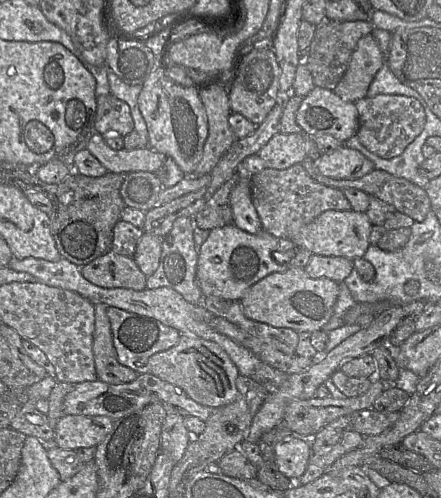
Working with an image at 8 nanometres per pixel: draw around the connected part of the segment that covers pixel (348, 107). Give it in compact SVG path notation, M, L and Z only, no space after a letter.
M316 86L302 102L296 112L296 122L308 136L329 134L342 143L356 135L359 116L355 103L342 100L332 90Z

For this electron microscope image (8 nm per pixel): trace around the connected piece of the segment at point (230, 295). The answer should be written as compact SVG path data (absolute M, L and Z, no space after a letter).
M233 223L213 228L207 239L198 248L196 279L204 297L213 295L226 299L240 300L246 290L265 276L274 272L284 272L289 268L272 257L278 238L262 230L250 234Z

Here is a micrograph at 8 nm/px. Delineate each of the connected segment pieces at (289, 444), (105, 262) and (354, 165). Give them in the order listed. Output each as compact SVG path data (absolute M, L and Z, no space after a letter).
M288 436L275 445L275 464L291 482L299 480L307 468L311 441Z
M112 250L81 267L82 275L94 285L104 288L144 290L147 276L140 270L134 257Z
M344 144L316 160L319 172L334 179L358 179L375 169L374 163L360 151Z

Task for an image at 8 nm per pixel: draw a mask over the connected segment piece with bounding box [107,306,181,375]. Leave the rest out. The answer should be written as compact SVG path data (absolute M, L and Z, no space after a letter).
M107 307L107 316L111 324L113 345L117 354L117 360L140 374L150 372L148 359L155 353L165 351L176 345L181 337L181 333L161 322L129 312L117 307Z

